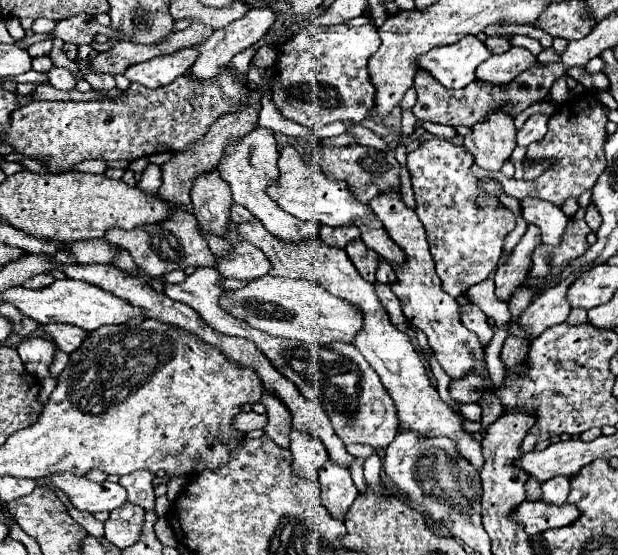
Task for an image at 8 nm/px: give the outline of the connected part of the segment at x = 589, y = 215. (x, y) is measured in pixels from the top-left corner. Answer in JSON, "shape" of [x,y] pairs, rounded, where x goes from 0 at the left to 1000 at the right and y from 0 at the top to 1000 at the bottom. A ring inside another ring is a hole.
{"shape":[[[955,364],[955,371],[948,375],[948,400],[951,400],[951,407],[955,407],[955,414],[968,414],[971,411],[971,404],[974,404],[974,393],[971,393],[971,382],[968,382],[968,375],[961,375],[961,368]]]}

